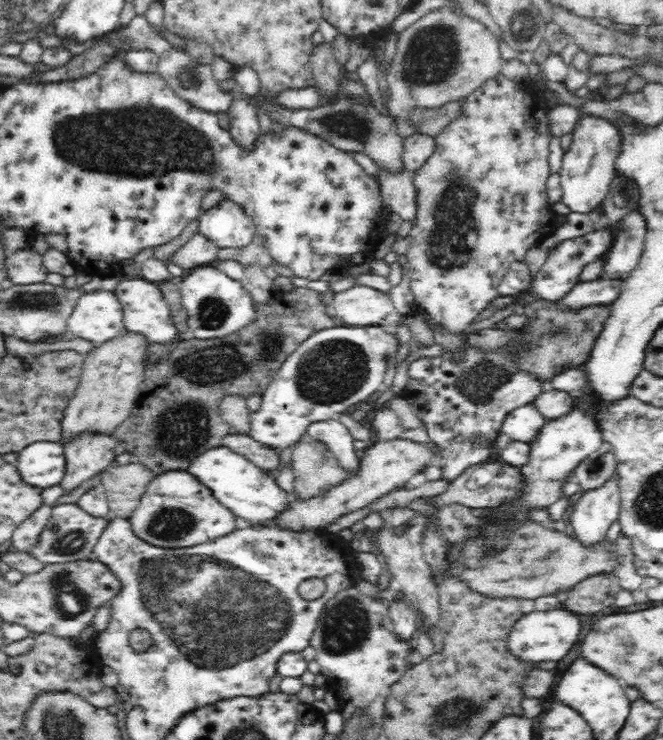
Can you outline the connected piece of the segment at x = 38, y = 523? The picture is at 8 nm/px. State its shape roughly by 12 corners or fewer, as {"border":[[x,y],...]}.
{"border":[[43,503],[24,522],[10,528],[17,551],[32,550],[52,516]]}

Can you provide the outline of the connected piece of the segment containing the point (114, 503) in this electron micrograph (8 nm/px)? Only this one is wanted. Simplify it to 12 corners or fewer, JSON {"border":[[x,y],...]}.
{"border":[[113,464],[101,487],[112,515],[138,509],[154,472]]}

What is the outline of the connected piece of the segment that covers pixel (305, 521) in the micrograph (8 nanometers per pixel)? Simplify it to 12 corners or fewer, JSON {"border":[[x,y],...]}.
{"border":[[374,439],[360,473],[262,524],[324,532],[437,464],[442,447]]}

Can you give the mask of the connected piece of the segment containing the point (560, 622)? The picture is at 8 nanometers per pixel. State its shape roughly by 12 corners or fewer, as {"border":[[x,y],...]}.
{"border":[[566,610],[530,612],[512,625],[508,652],[525,663],[556,662],[580,622]]}

